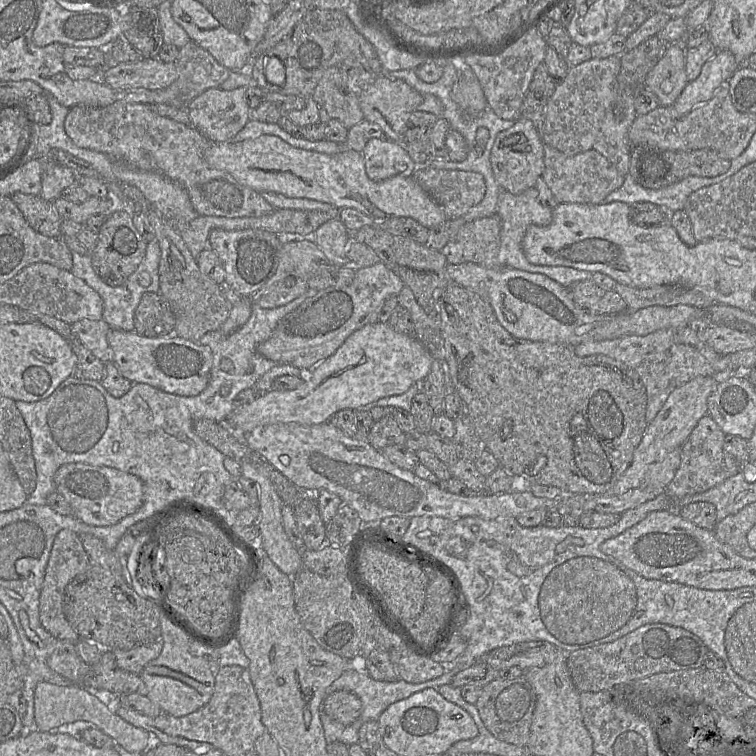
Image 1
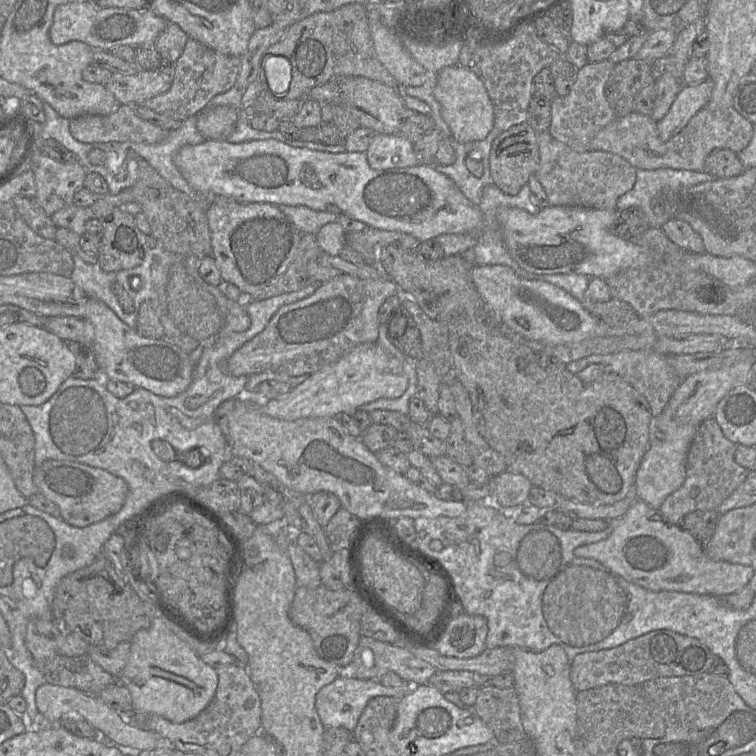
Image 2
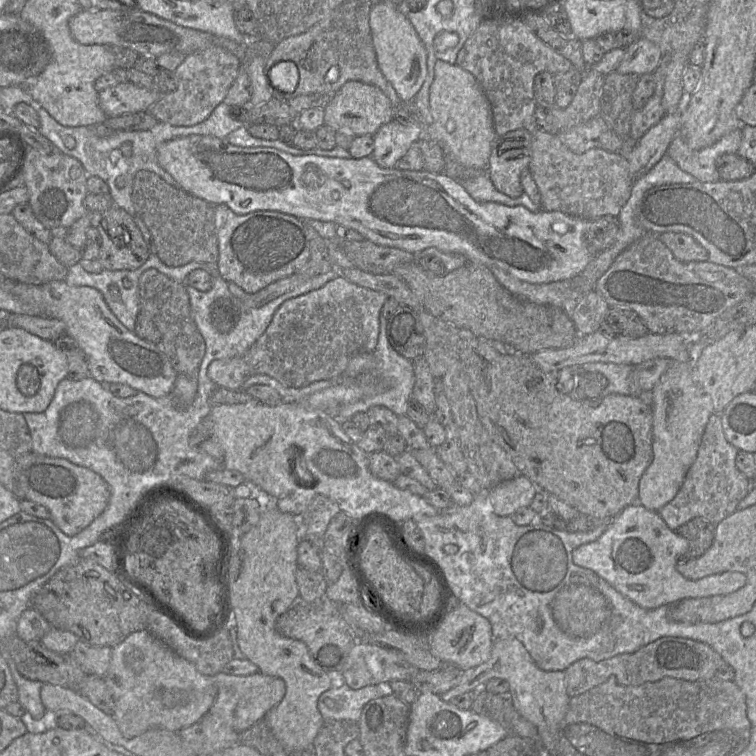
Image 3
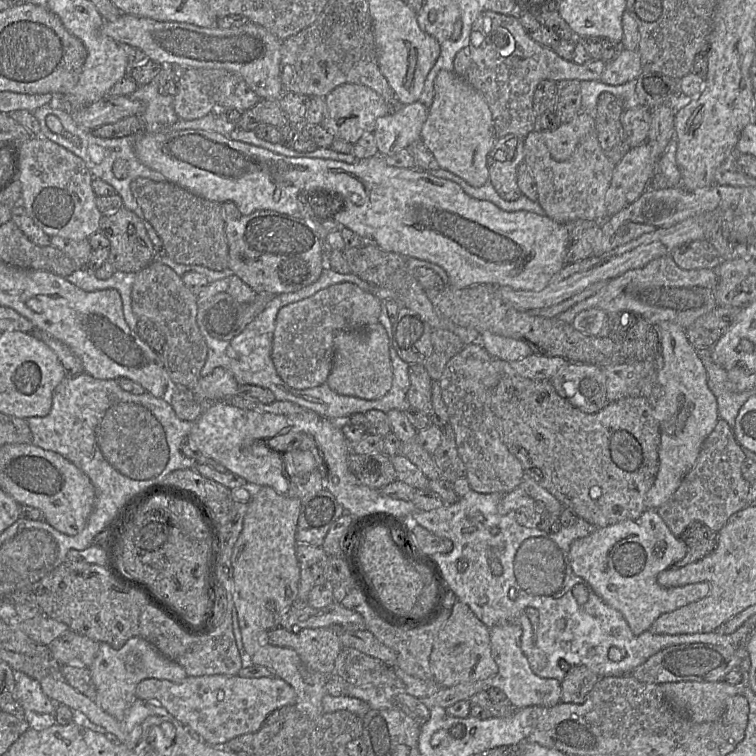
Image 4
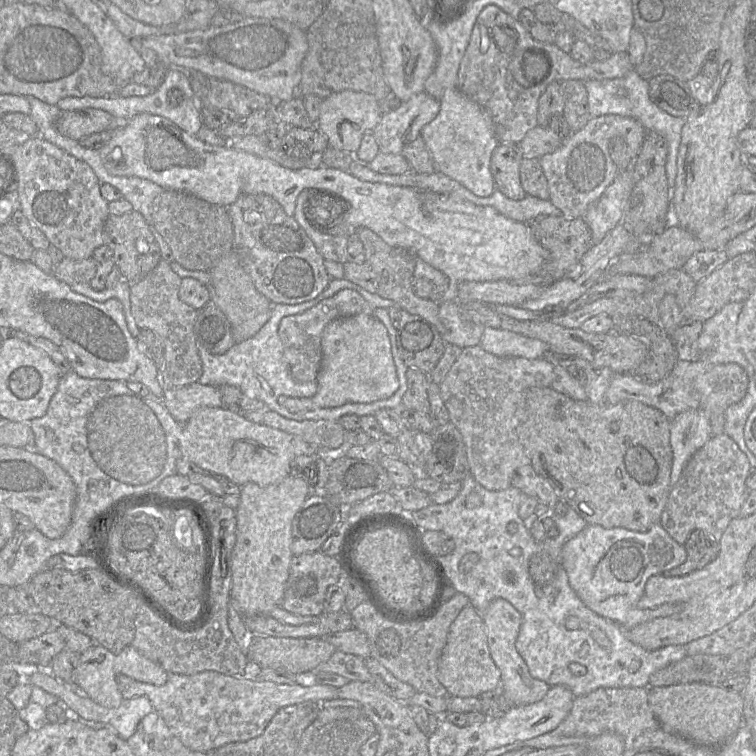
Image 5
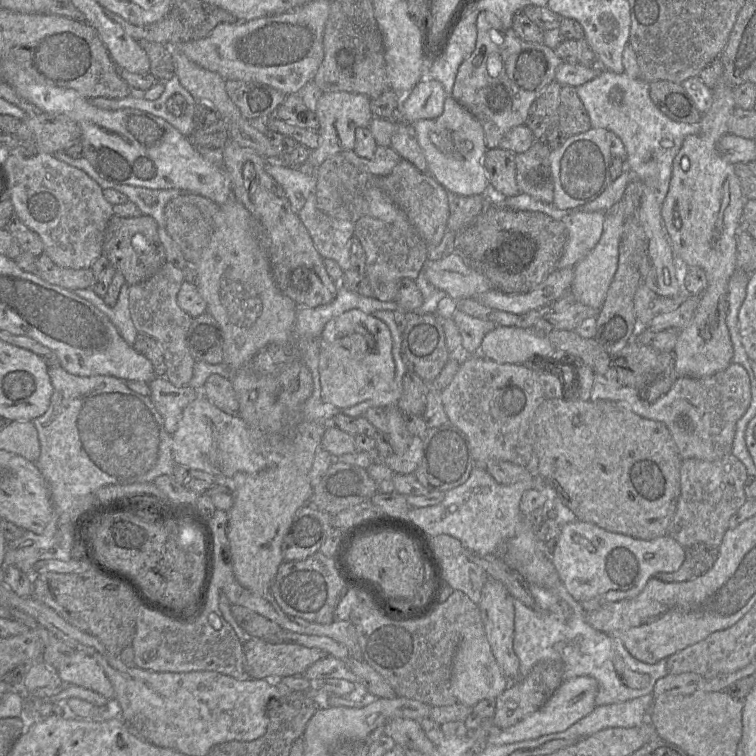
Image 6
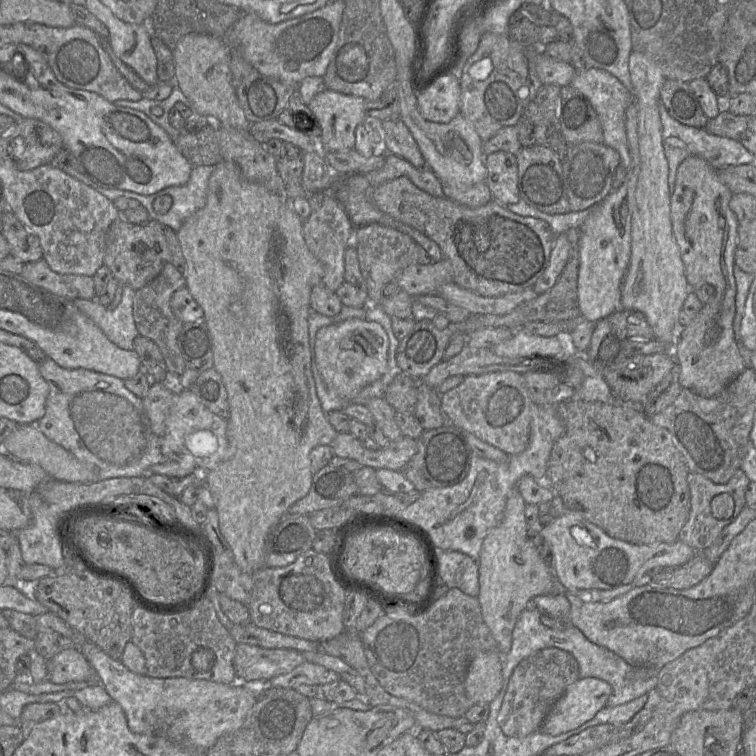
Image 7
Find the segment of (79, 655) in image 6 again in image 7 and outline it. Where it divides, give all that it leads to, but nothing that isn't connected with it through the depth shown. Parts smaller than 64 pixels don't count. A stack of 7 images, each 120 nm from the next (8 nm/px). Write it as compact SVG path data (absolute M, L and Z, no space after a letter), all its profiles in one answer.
M78 647L65 649L48 661L48 679L56 684L96 681L97 673Z

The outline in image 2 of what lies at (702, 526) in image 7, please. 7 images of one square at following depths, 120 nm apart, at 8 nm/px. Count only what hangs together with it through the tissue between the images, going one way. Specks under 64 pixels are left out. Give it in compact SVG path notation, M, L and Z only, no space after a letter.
M715 418L705 419L691 442L682 486L670 494L659 507L661 514L672 524L681 525L683 518L695 511L715 511L745 481L748 471L734 460L736 444L722 433Z

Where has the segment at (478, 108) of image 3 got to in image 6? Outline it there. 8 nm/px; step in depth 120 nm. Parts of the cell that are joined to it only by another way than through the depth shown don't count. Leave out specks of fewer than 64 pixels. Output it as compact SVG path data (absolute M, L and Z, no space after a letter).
M452 95L446 97L443 113L439 117L418 120L412 126L424 153L428 173L447 192L460 196L489 193L490 183L483 167L483 157L488 149L482 125Z

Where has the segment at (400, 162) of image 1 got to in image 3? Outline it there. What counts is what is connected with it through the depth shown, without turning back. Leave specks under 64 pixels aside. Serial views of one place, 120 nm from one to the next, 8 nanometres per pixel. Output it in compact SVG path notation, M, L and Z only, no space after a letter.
M418 119L408 124L392 120L374 134L372 158L383 168L393 168L411 145L425 136L425 128Z

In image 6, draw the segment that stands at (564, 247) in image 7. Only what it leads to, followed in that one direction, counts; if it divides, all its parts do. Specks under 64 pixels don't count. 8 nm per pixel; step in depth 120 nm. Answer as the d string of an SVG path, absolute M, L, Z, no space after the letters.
M576 211L563 217L568 240L556 269L575 267L599 242L606 213Z

